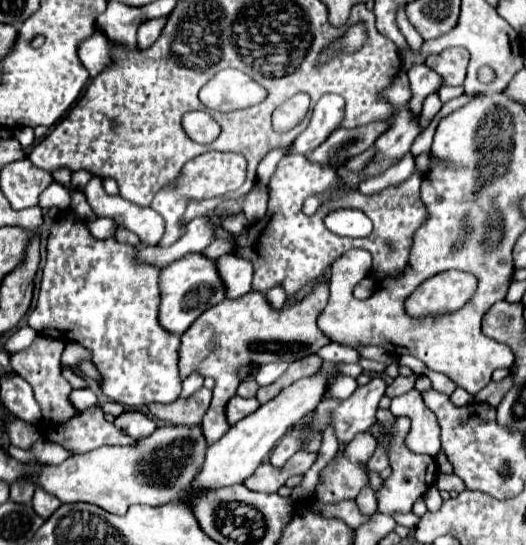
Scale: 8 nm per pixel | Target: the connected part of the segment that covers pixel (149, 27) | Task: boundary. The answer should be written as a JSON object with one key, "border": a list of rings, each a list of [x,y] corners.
{"border":[[[161,16],[161,18],[155,18],[155,20],[143,22],[139,26],[139,32],[137,32],[137,46],[139,48],[149,48],[159,38],[165,22],[167,22],[167,16]]]}

